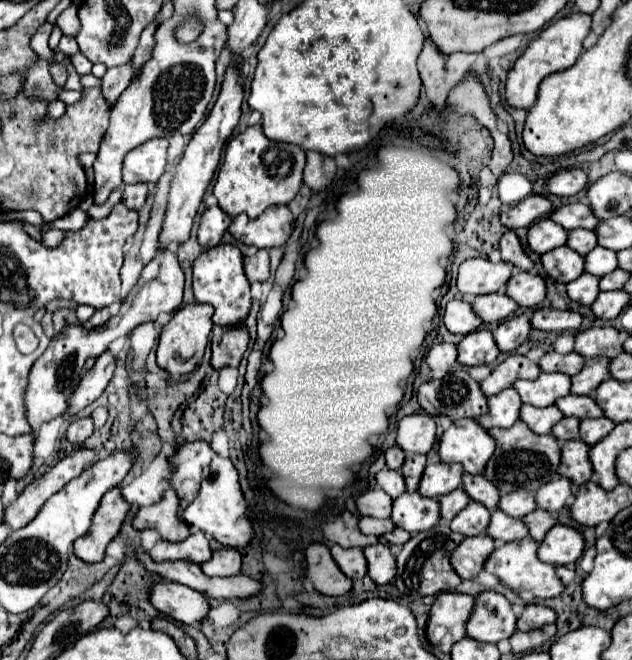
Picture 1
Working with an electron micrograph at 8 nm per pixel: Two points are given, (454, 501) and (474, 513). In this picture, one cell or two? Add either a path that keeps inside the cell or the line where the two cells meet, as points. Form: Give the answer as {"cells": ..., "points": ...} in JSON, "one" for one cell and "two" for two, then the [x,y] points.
{"cells":"two","points":[[449,524],[451,523],[451,520],[453,520],[453,518],[457,514],[459,514],[459,512],[462,512],[463,508],[466,508],[472,501]]}

